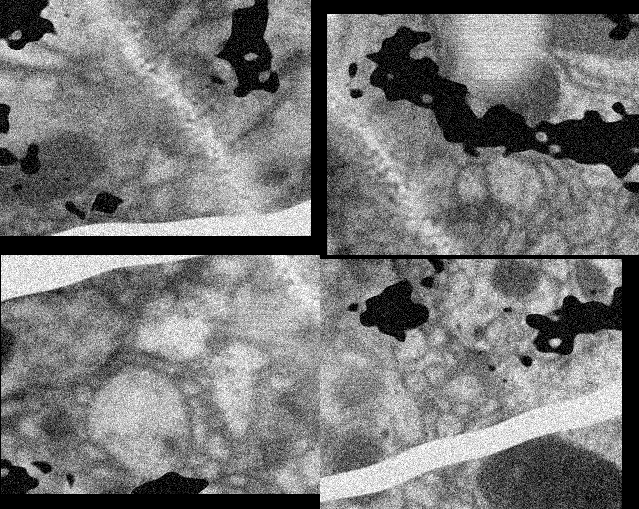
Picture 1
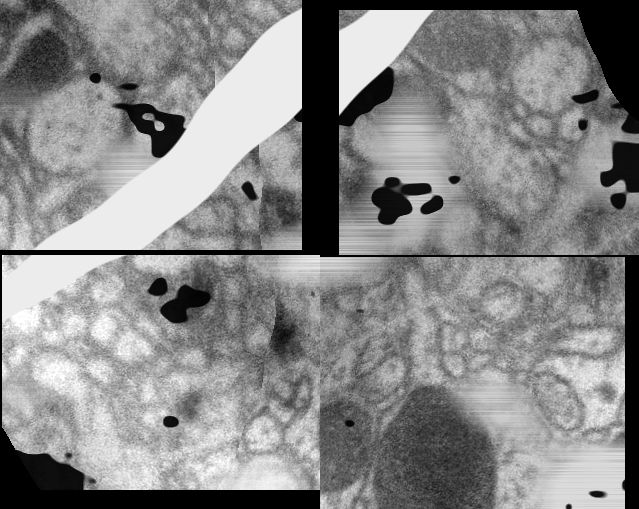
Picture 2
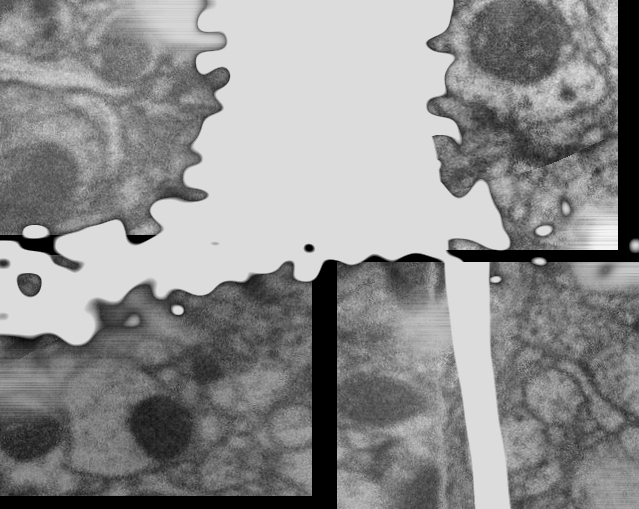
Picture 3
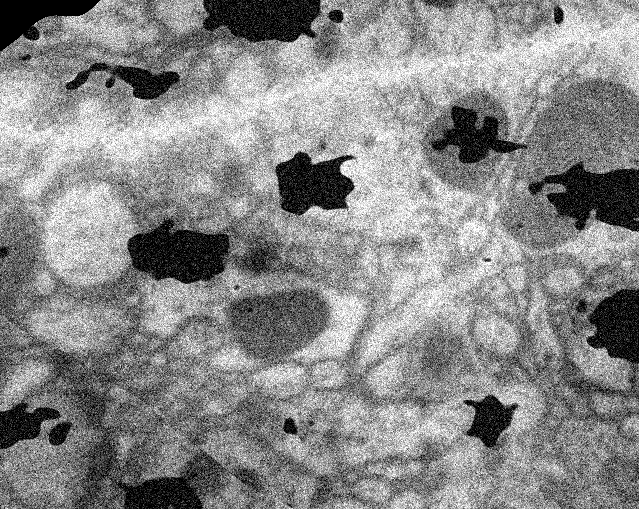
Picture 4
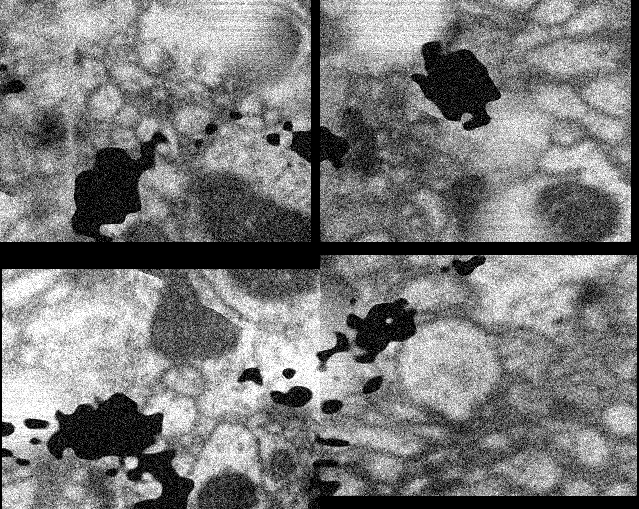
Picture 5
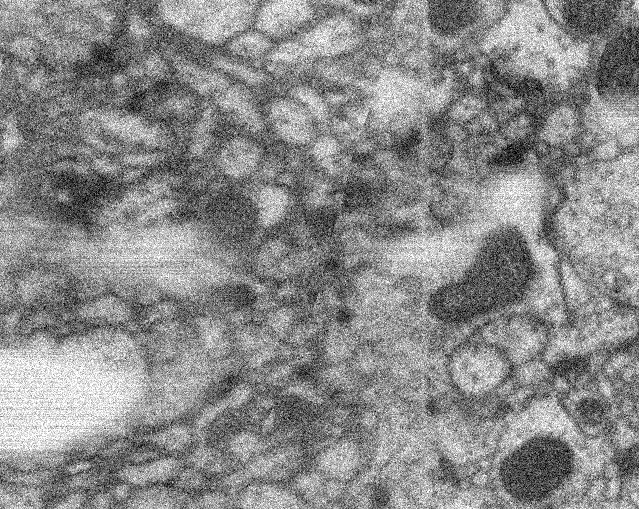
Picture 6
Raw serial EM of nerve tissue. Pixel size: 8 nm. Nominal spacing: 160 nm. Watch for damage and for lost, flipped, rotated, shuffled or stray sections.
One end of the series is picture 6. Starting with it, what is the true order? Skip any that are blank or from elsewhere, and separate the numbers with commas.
6, 5, 4, 2, 1, 3

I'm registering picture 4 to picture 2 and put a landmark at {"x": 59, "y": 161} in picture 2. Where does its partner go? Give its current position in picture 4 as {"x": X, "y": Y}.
{"x": 103, "y": 183}

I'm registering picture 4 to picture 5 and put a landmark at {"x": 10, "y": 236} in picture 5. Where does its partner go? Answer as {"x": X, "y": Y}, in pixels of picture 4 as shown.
{"x": 332, "y": 279}

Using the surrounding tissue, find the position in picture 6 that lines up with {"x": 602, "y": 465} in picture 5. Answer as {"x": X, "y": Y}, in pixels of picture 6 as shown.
{"x": 273, "y": 454}

